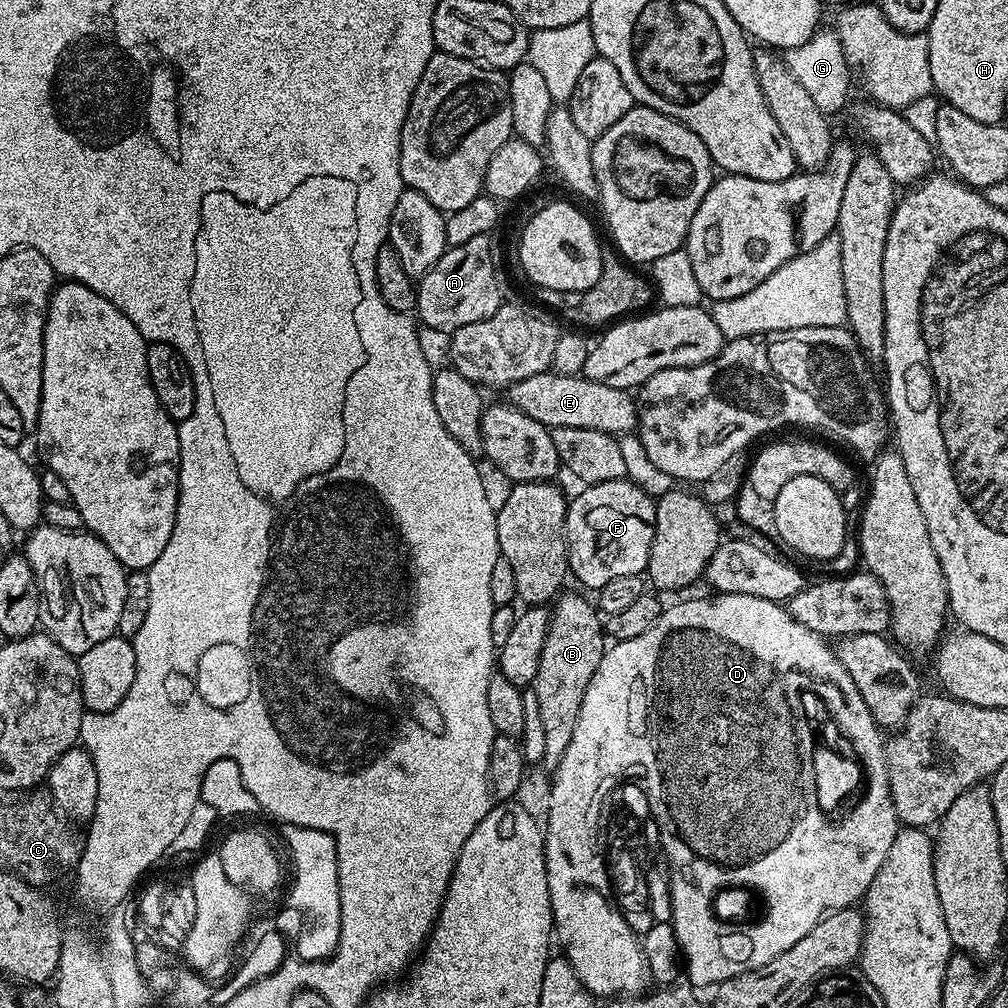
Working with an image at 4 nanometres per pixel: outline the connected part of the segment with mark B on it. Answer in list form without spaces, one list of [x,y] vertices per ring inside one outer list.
[[[564,590],[557,595],[550,608],[548,633],[542,646],[542,658],[538,662],[536,681],[530,685],[538,694],[538,711],[545,732],[543,767],[554,770],[574,738],[574,726],[578,726],[578,714],[582,710],[582,698],[586,698],[586,686],[598,670],[606,651],[606,633],[601,613],[595,603],[576,592]]]

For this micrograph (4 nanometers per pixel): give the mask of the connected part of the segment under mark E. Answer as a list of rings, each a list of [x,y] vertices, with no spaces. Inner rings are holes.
[[[549,370],[508,385],[506,393],[507,403],[522,410],[522,414],[530,414],[534,422],[542,422],[549,430],[562,426],[582,426],[586,430],[602,430],[620,438],[623,432],[631,428],[633,431],[638,424],[637,401],[633,397],[631,400],[628,397],[631,395],[625,389],[587,380],[582,374],[563,376]]]

